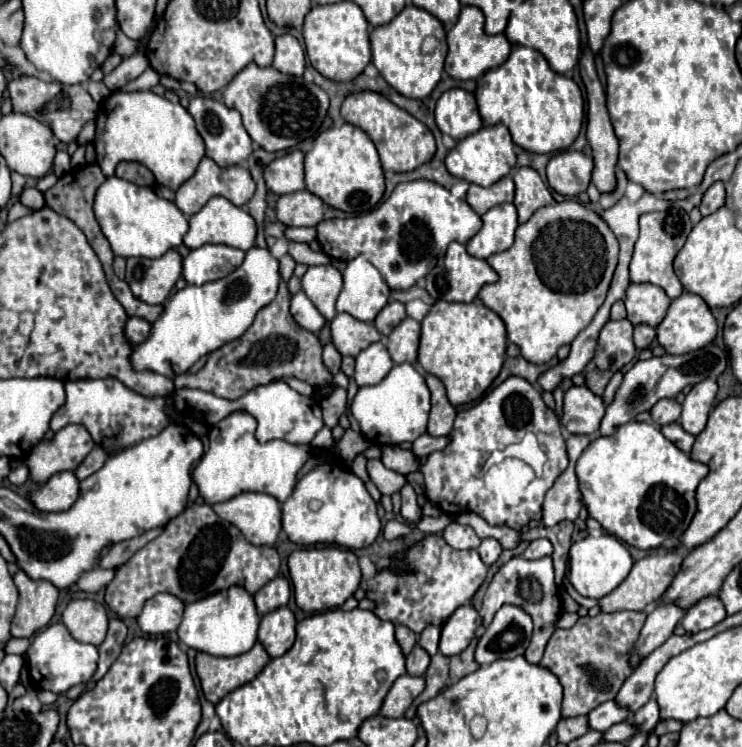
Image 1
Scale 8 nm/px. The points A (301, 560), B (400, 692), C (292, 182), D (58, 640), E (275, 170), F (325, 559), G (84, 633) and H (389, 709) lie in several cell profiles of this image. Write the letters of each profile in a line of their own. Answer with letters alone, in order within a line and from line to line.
A F
B H
C E
D
G

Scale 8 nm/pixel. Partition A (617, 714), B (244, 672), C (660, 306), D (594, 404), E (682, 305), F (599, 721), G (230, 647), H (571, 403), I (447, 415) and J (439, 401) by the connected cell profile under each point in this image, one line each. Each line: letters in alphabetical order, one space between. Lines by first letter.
A F
B
C
D H
E
G
I J

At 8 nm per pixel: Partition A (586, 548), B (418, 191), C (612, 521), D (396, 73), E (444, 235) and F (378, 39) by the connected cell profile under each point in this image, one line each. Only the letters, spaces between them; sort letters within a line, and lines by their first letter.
A
B E
C
D F

